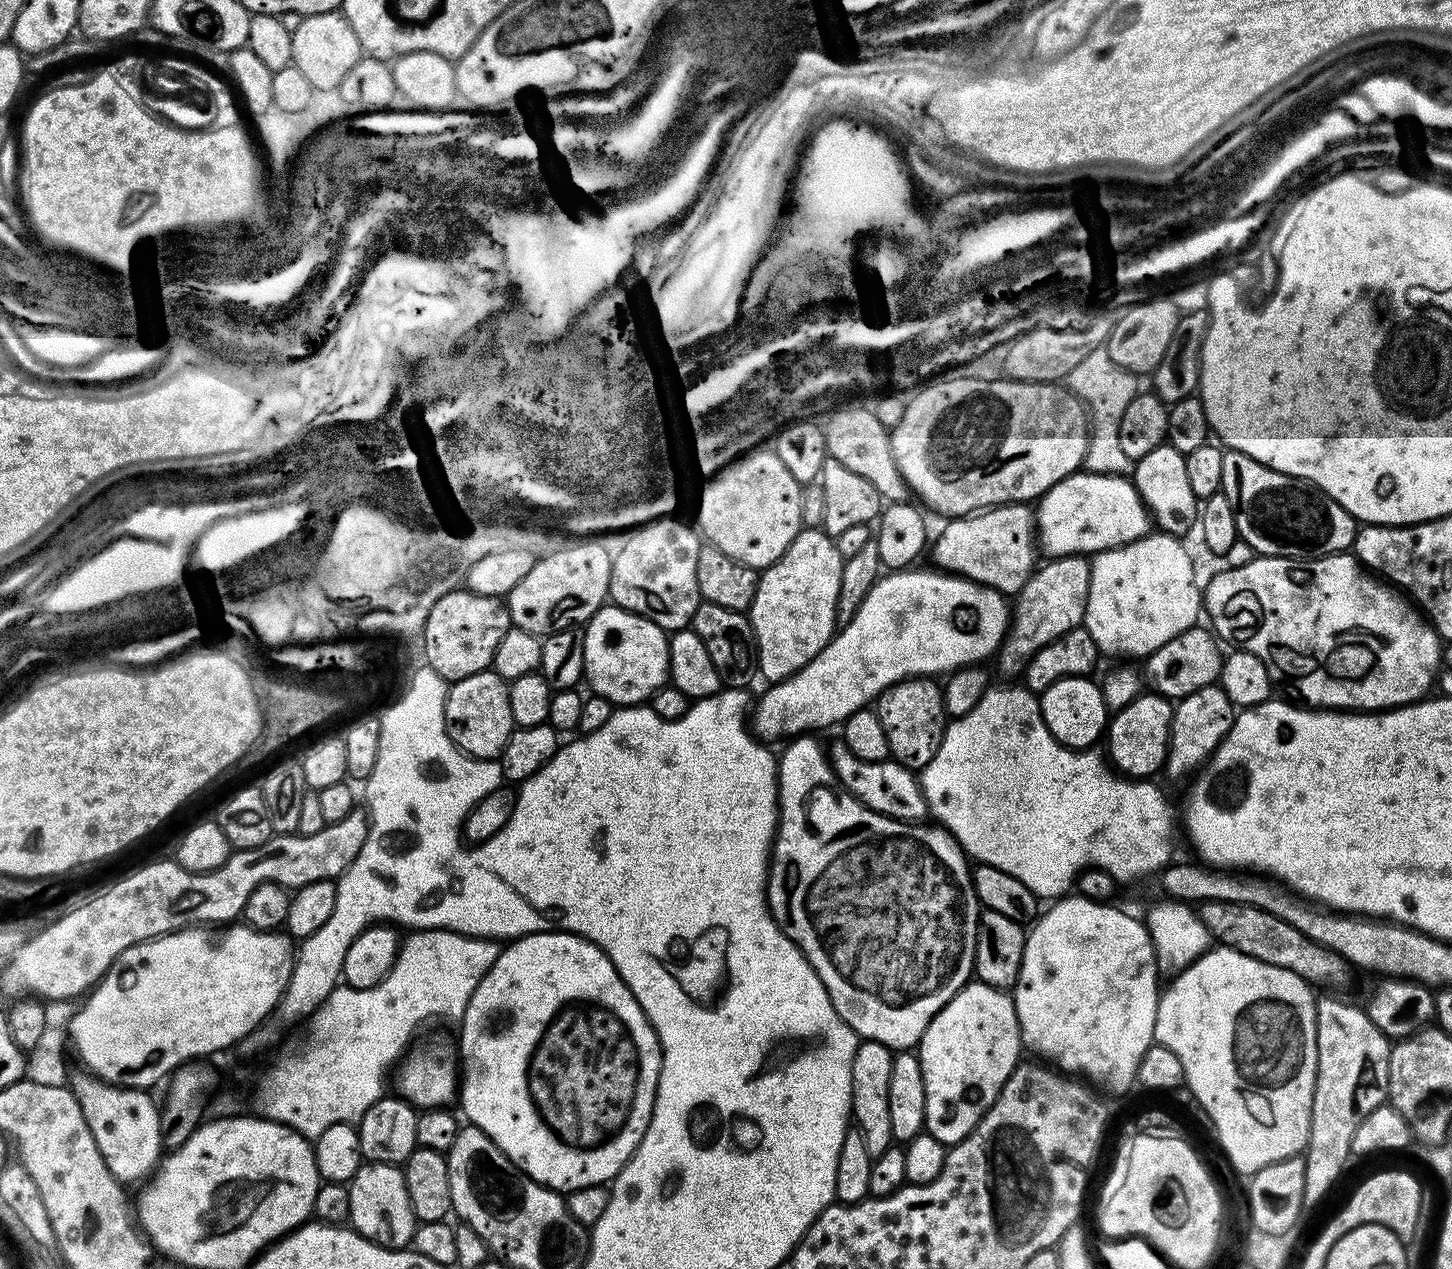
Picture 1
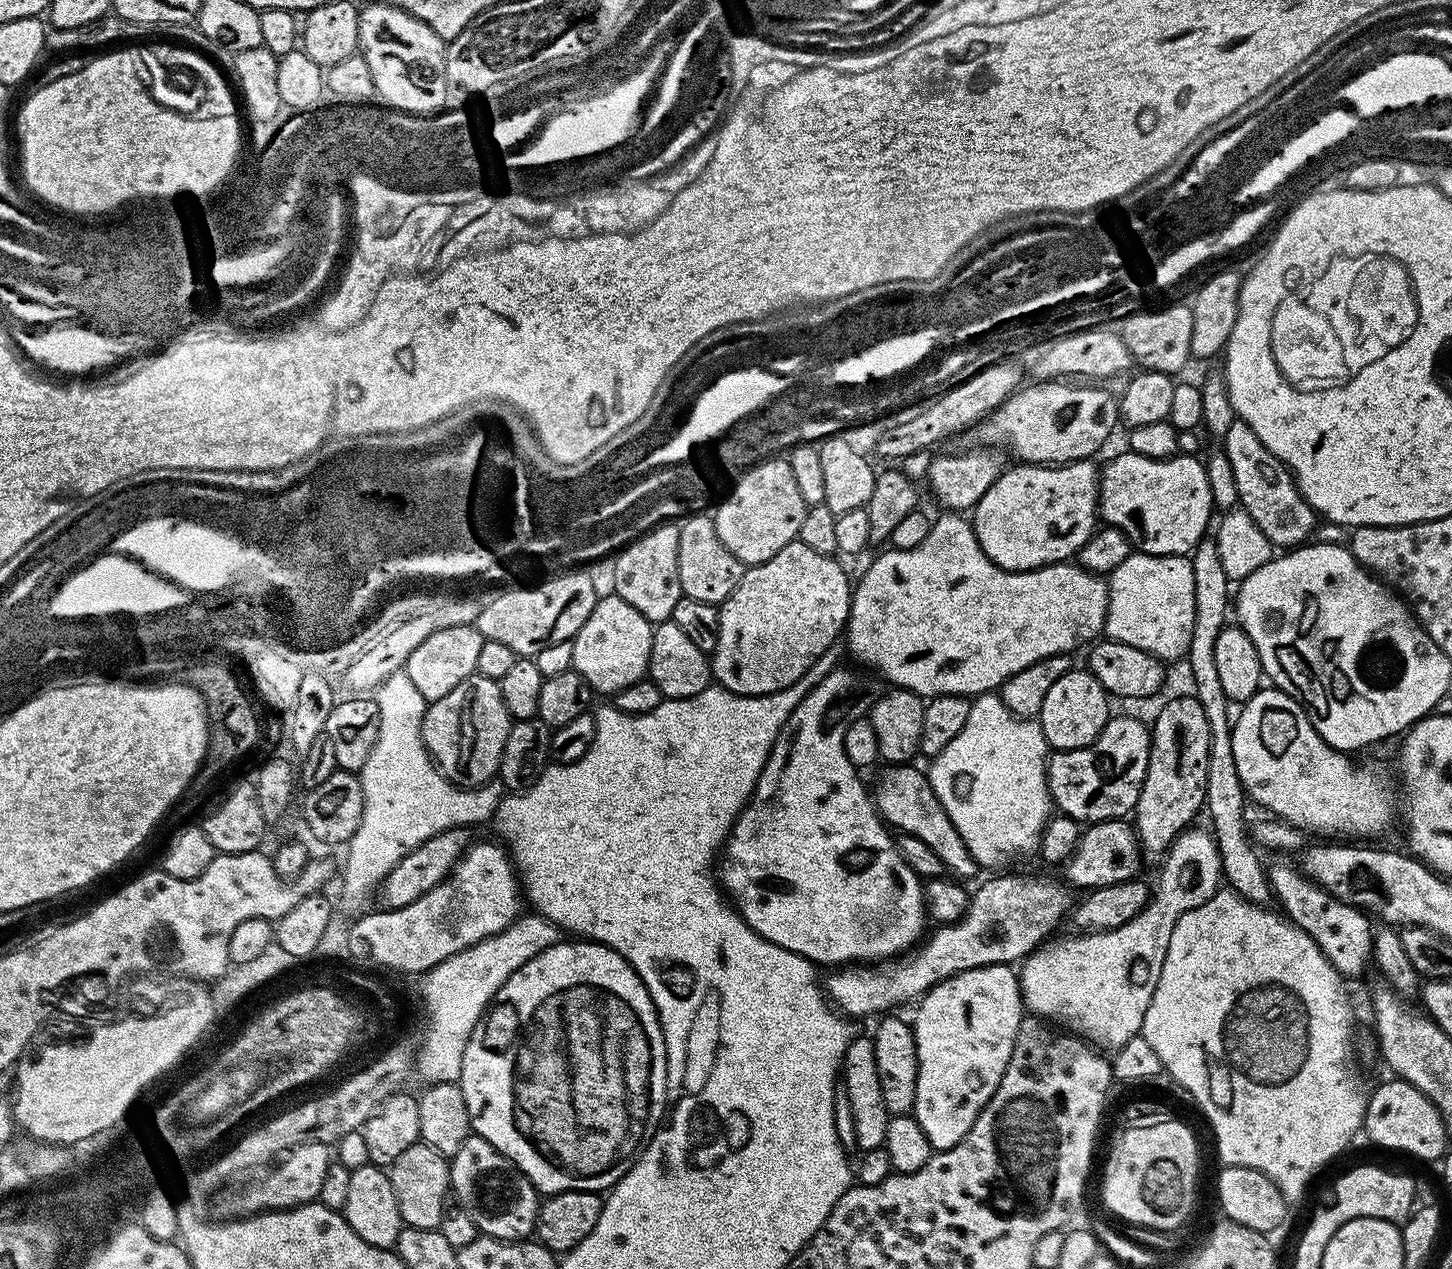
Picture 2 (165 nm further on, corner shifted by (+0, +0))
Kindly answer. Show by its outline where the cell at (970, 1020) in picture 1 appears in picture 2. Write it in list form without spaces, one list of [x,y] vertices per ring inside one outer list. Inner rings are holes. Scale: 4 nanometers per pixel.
[[[1006,964],[971,968],[935,984],[924,993],[918,1007],[914,1031],[918,1037],[920,1057],[914,1115],[918,1126],[926,1130],[926,1138],[930,1138],[933,1149],[953,1148],[967,1134],[970,1126],[974,1126],[978,1114],[998,1090],[1002,1074],[1006,1074],[1018,1026],[1026,1012],[1020,998],[1020,981],[1017,973]]]

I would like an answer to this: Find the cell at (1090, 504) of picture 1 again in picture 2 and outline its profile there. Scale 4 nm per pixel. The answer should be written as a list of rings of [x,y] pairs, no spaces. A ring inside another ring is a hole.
[[[1121,451],[1121,456],[1116,456],[1108,465],[1103,465],[1100,473],[1100,498],[1098,512],[1101,519],[1113,528],[1120,528],[1121,531],[1128,535],[1131,545],[1140,552],[1148,553],[1151,556],[1185,556],[1191,555],[1195,551],[1197,545],[1207,535],[1206,528],[1210,520],[1212,512],[1214,513],[1214,505],[1212,503],[1212,495],[1210,494],[1210,482],[1208,481],[1208,469],[1203,459],[1197,458],[1195,455],[1177,454],[1168,460],[1155,460],[1154,458],[1142,458],[1142,454],[1134,454],[1133,452]]]

